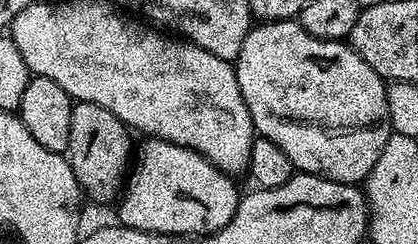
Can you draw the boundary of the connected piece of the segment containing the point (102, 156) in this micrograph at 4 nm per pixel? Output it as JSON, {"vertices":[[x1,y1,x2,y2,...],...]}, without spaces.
{"vertices":[[85,100,73,103,66,159,87,197,104,204,119,195,134,152,129,135,128,126,105,107]]}

